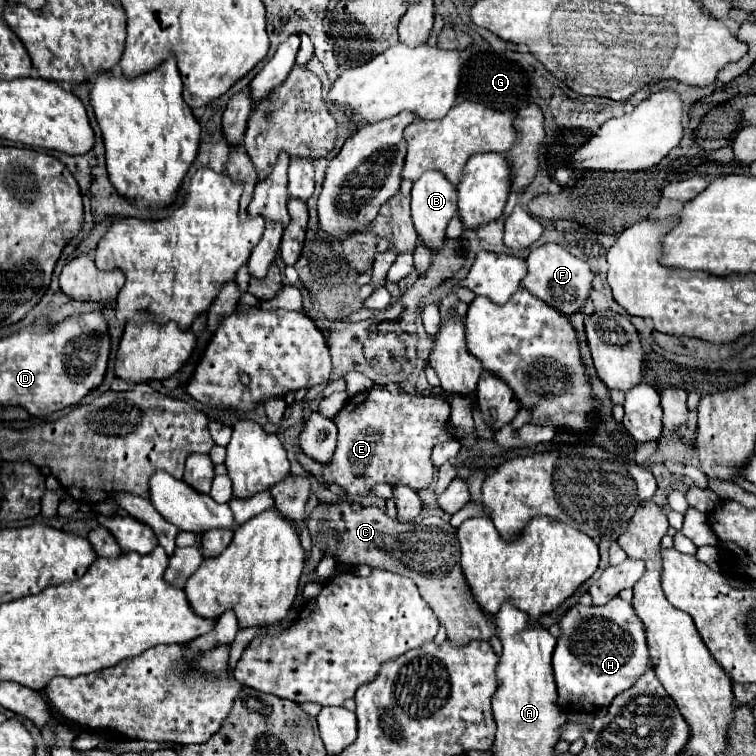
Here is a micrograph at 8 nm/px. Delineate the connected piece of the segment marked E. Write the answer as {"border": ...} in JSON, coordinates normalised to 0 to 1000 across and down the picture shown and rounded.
{"border":[[[491,513],[478,521],[470,521],[459,529],[448,548],[443,548],[443,563],[448,569],[446,577],[446,595],[440,601],[438,616],[425,616],[409,603],[396,601],[396,611],[406,627],[417,630],[425,643],[448,640],[464,656],[488,656],[496,640],[517,640],[517,643],[541,643],[544,648],[554,651],[565,646],[573,635],[573,616],[570,616],[570,595],[581,585],[599,582],[599,574],[591,569],[591,558],[597,556],[597,537],[582,526],[557,526],[557,524],[522,519],[515,513]]]}

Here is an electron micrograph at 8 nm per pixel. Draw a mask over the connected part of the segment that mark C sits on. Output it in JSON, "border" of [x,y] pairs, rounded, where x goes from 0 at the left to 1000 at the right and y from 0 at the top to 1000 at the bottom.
{"border":[[[454,661],[440,667],[422,667],[411,675],[406,690],[411,712],[425,704],[427,688],[435,690],[430,704],[430,735],[443,738],[451,746],[485,746],[491,751],[517,754],[544,765],[552,772],[560,794],[591,833],[591,847],[599,854],[615,854],[626,847],[647,849],[652,841],[657,841],[655,825],[644,817],[644,812],[639,812],[634,799],[628,799],[612,767],[607,749],[604,701],[594,690],[578,685],[575,696],[565,693],[565,688],[533,693],[528,688],[512,685],[501,672],[478,672],[475,677],[467,677],[464,667]]]}

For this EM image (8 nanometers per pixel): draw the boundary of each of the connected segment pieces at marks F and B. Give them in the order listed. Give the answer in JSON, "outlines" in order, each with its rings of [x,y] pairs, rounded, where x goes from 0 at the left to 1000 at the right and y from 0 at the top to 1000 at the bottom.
{"outlines":[[[[718,323],[700,336],[697,365],[689,370],[689,381],[700,384],[705,392],[716,394],[718,399],[737,407],[745,415],[761,415],[761,413],[769,413],[784,381],[782,373],[784,373],[784,360],[779,357],[779,349],[774,344],[761,341],[739,323]]],[[[567,225],[554,238],[546,241],[544,251],[544,288],[549,296],[549,304],[554,310],[554,317],[567,331],[586,331],[589,323],[589,304],[594,291],[604,283],[604,251],[581,230],[578,225]]]]}

